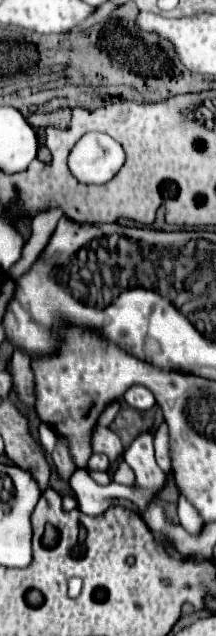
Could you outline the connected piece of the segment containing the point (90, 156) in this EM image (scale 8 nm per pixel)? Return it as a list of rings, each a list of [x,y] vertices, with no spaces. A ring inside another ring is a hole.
[[[86,133],[70,151],[68,167],[82,183],[106,183],[124,163],[118,141],[106,133]]]

